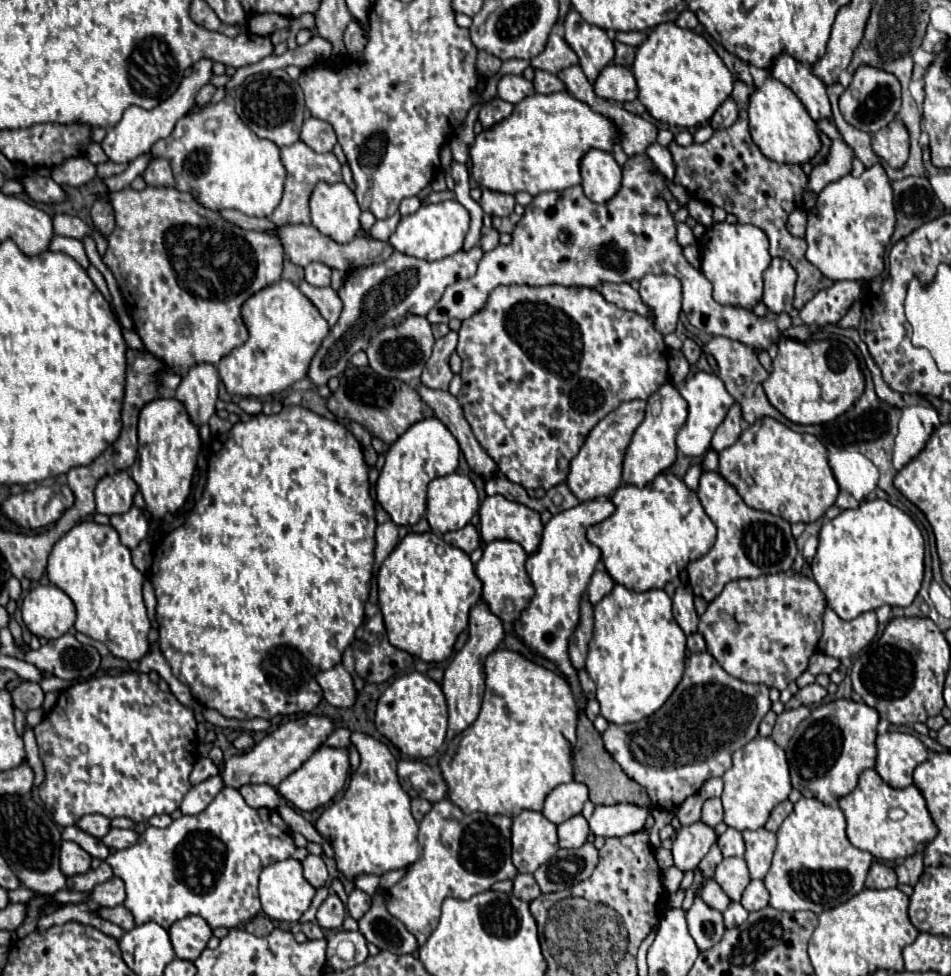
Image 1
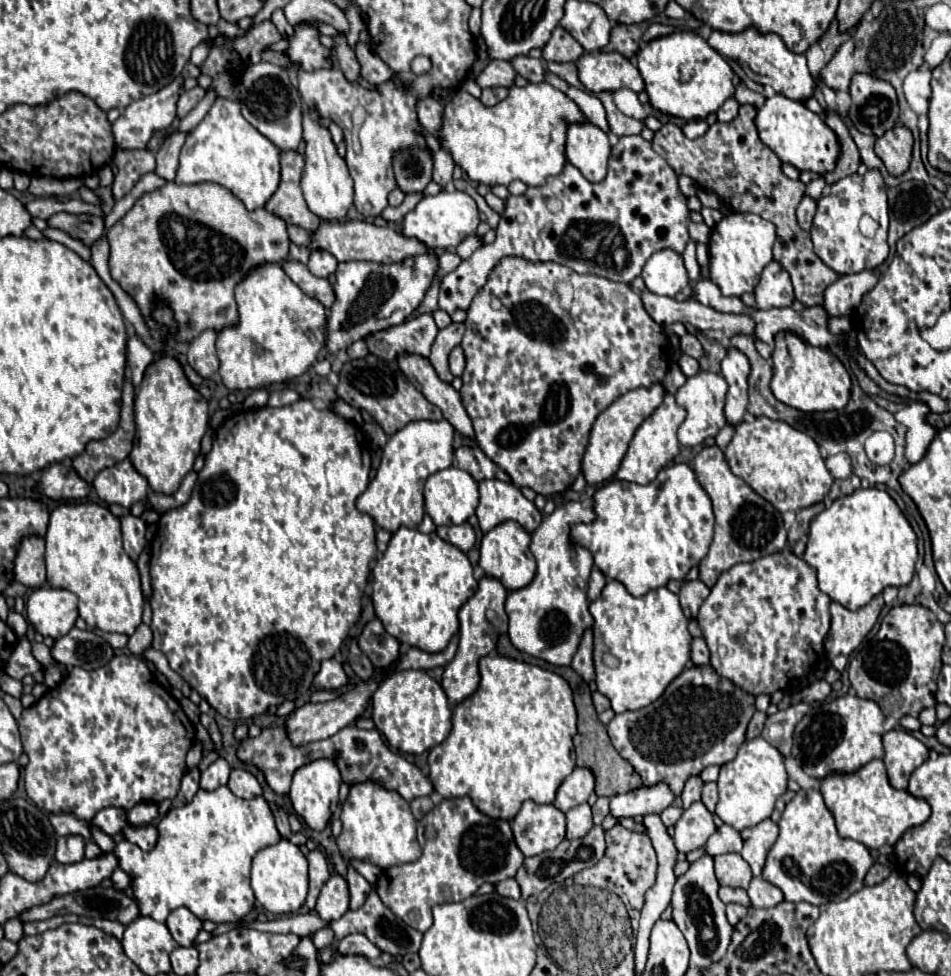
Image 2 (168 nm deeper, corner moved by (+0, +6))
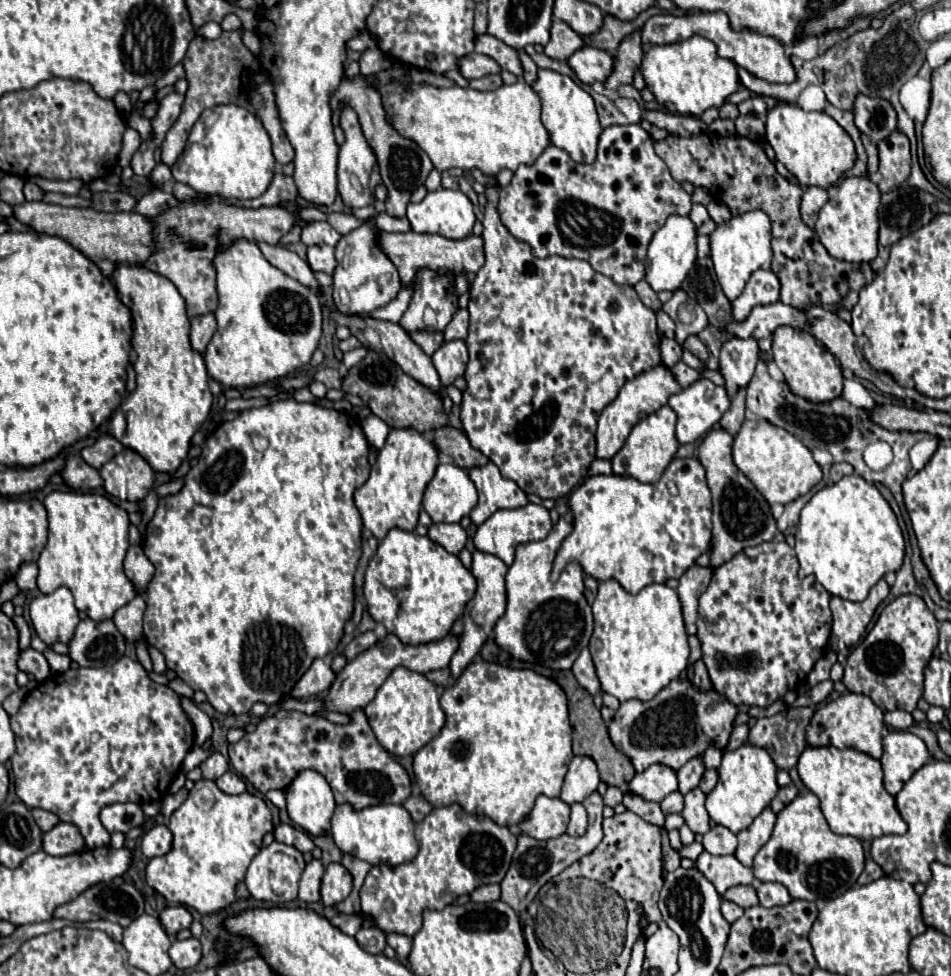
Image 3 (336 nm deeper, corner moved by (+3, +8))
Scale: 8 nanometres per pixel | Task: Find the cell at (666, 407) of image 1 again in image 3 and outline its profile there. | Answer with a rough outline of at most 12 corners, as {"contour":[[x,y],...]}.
{"contour":[[669,406],[641,420],[613,456],[613,472],[657,482],[675,458]]}

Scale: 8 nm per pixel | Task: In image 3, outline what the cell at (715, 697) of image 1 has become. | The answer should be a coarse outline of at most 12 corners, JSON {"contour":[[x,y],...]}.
{"contour":[[675,678],[609,724],[637,772],[723,750],[737,708]]}

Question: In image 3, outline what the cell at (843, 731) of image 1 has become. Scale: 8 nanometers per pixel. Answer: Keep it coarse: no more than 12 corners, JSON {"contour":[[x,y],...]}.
{"contour":[[863,694],[815,710],[809,746],[881,758],[885,722]]}

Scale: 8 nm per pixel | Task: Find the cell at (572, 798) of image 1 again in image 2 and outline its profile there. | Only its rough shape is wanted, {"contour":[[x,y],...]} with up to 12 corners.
{"contour":[[576,768],[556,790],[560,812],[594,792],[592,772]]}

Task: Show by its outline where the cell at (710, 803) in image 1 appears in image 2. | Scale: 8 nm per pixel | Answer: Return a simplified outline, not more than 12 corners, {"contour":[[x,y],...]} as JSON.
{"contour":[[716,782],[704,784],[702,804],[714,814],[718,804]]}

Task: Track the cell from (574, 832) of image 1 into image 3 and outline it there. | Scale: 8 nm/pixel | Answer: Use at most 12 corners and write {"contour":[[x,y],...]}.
{"contour":[[581,804],[571,806],[569,836],[583,836],[587,812]]}

